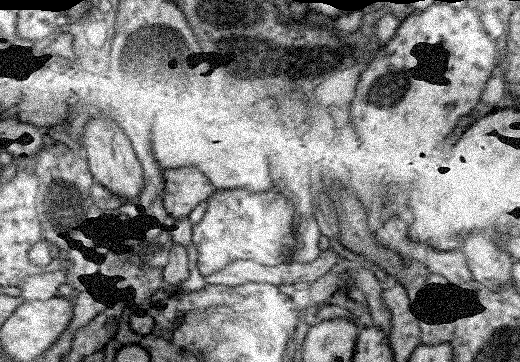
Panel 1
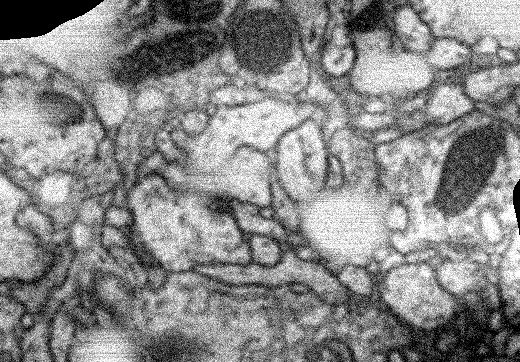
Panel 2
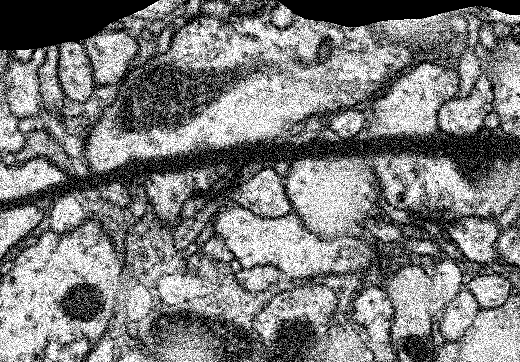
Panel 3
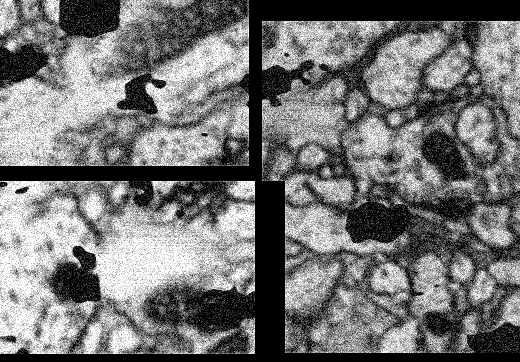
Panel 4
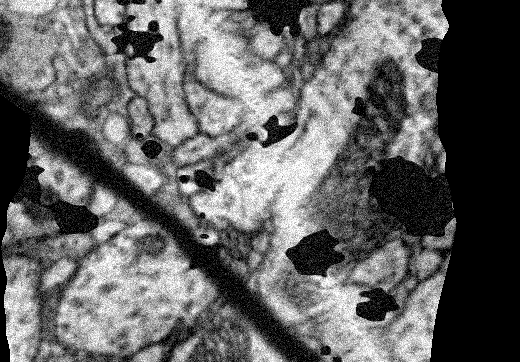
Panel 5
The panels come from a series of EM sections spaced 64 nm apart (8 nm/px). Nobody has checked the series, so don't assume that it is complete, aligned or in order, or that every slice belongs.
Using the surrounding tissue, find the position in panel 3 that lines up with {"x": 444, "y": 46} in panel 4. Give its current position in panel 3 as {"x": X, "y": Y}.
{"x": 466, "y": 84}

